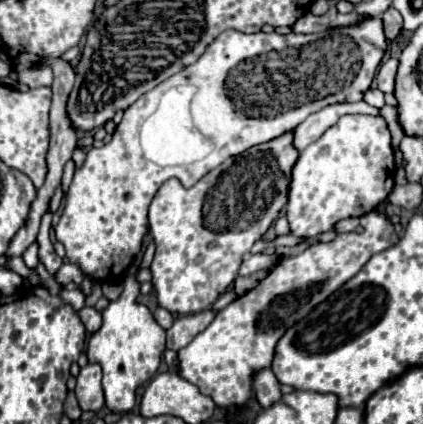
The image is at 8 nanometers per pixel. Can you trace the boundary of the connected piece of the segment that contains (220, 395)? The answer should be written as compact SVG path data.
M371 211L361 217L363 233L337 233L329 243L313 243L295 257L283 257L251 291L221 309L215 319L187 347L179 351L179 375L209 395L215 405L247 405L253 375L271 367L275 345L285 327L301 321L315 305L325 301L375 255L399 241L385 213Z

